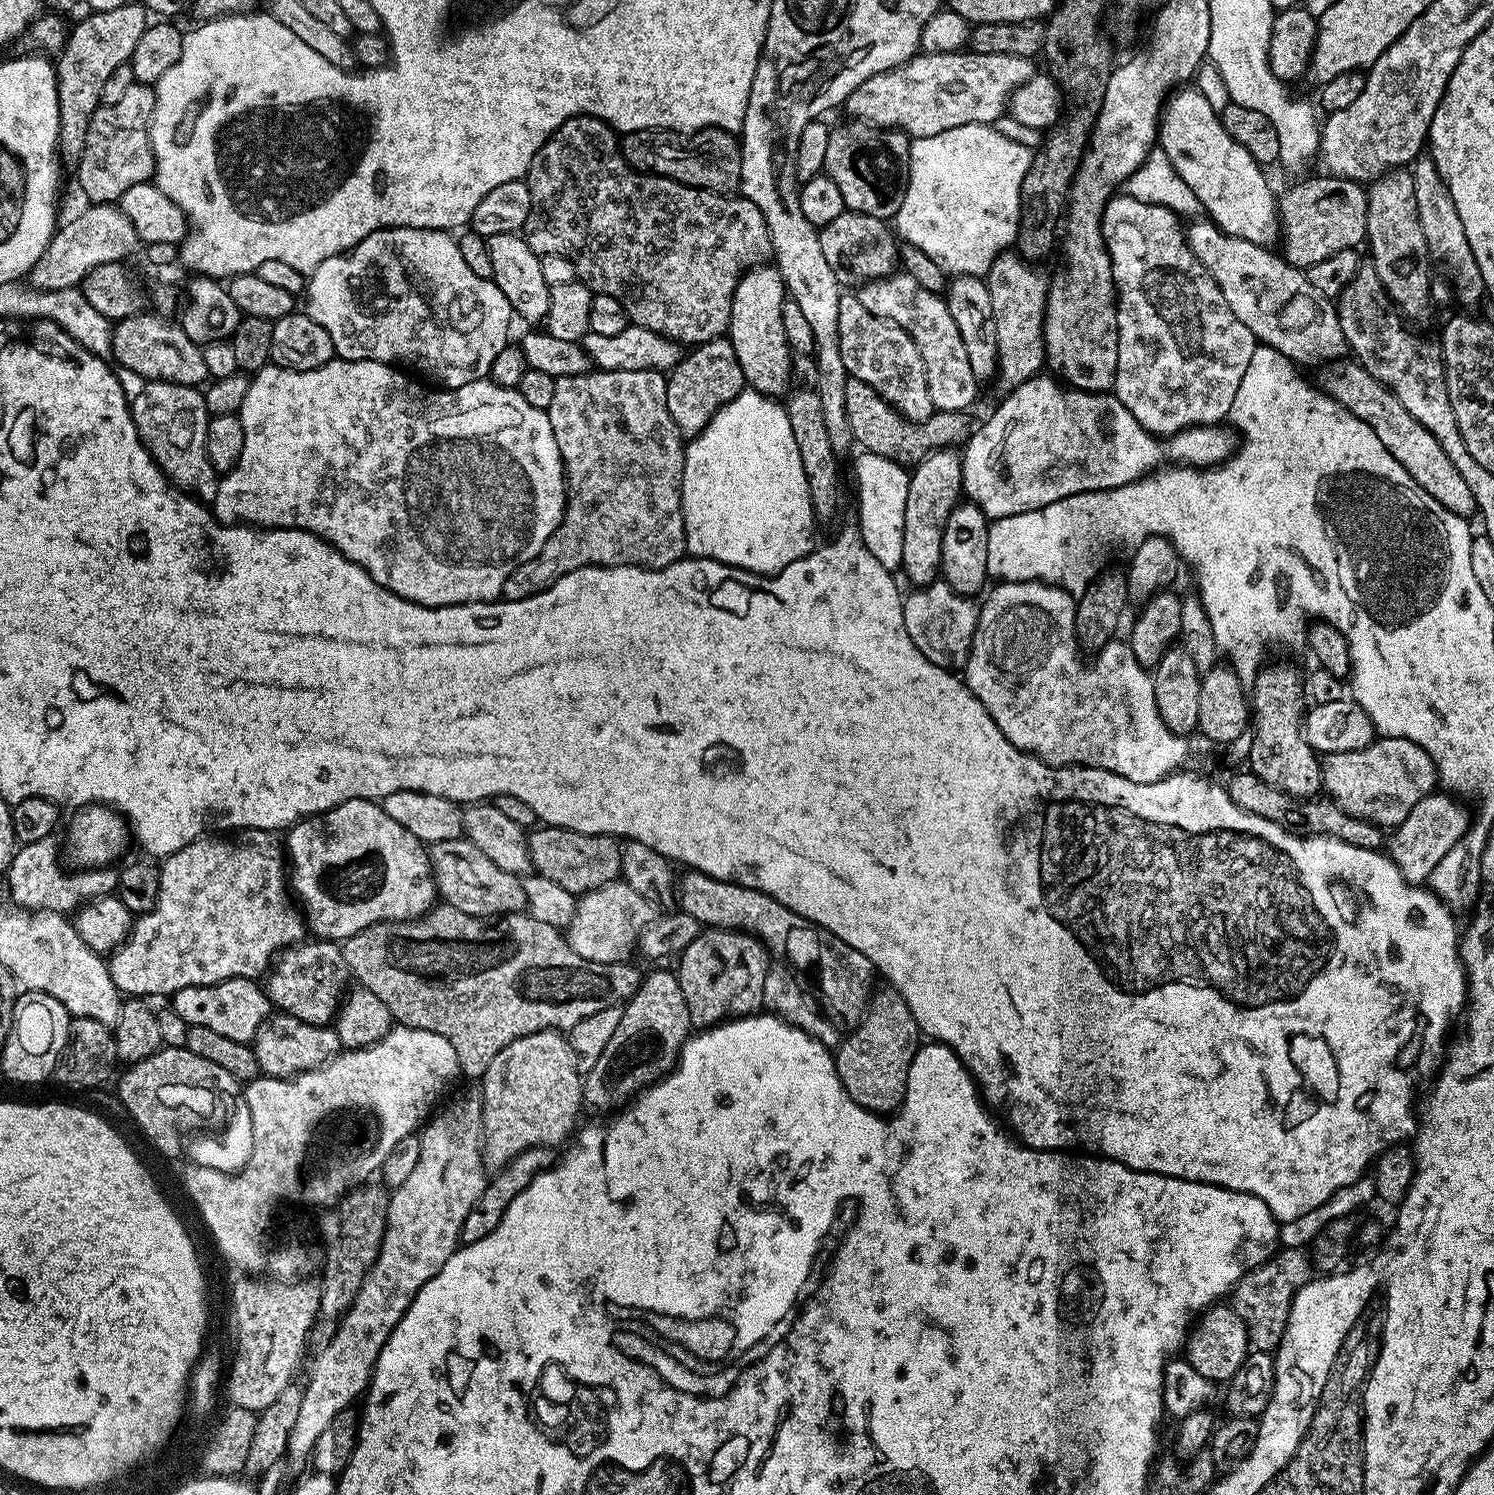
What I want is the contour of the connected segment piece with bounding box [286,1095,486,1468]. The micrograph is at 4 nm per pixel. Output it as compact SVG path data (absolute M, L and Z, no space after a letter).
M468 1096L442 1108L440 1116L433 1115L423 1125L424 1132L422 1128L419 1133L420 1153L414 1170L402 1186L391 1189L380 1247L354 1302L339 1317L336 1333L313 1358L308 1381L303 1381L304 1393L298 1406L298 1418L290 1430L286 1453L296 1468L309 1463L315 1440L330 1426L331 1420L347 1409L355 1396L365 1395L386 1338L390 1338L418 1290L446 1266L460 1244L462 1222L482 1194L486 1169L482 1155L484 1106L481 1097Z

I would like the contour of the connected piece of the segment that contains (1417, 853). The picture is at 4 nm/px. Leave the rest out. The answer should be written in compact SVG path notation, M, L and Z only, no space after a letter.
M1435 790L1410 812L1409 816L1391 829L1386 840L1386 854L1398 866L1398 870L1406 882L1423 885L1430 874L1434 874L1434 866L1442 862L1442 858L1468 833L1470 812L1467 812L1455 795L1444 790Z

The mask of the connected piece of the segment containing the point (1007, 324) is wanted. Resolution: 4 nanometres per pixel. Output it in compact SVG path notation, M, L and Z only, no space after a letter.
M1005 250L999 254L986 275L990 306L994 306L994 330L998 334L998 366L994 384L1004 394L1013 392L1032 376L1041 375L1046 364L1044 311L1048 305L1050 280L1036 268L1039 267L1035 263L1025 260L1015 251Z

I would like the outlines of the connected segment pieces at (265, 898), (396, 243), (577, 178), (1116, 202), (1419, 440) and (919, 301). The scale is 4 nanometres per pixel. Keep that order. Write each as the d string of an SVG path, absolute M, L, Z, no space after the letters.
M241 828L231 834L205 834L200 839L190 842L182 850L178 850L173 856L167 857L159 865L160 885L158 886L158 898L149 912L137 915L132 925L132 931L125 938L124 943L111 953L107 961L110 978L114 986L128 998L153 998L152 996L171 997L173 992L186 990L186 986L202 986L203 984L217 984L223 980L229 980L235 976L260 978L267 973L274 957L281 950L301 943L306 936L306 921L295 907L288 905L289 893L286 891L286 852L275 840L271 831L263 828Z
M379 228L374 236L362 238L348 252L342 252L335 260L322 262L320 268L316 268L310 274L310 279L306 284L308 294L308 305L306 311L330 338L336 347L336 356L346 360L377 360L383 364L393 366L408 366L413 364L420 372L425 372L432 380L440 380L439 387L444 390L461 388L472 380L482 380L489 375L490 365L494 358L506 346L504 340L504 327L508 328L514 321L512 304L502 294L496 290L496 283L486 277L476 277L472 275L470 266L462 258L461 251L457 248L457 237L455 235L444 235L438 228Z
M571 116L540 147L538 154L534 154L526 173L526 183L530 190L532 209L522 232L528 241L530 250L534 250L539 257L546 254L562 254L576 267L577 277L583 283L591 286L599 295L618 298L618 302L622 302L631 323L665 336L681 346L695 346L704 344L708 340L721 339L728 330L732 299L738 282L748 269L765 263L772 256L770 230L762 218L762 210L758 210L754 202L750 202L739 194L720 195L716 192L707 192L705 188L690 188L687 184L669 180L667 176L636 171L626 162L624 153L620 151L617 133L605 120L599 120L593 116Z
M1127 194L1113 195L1104 208L1104 216L1100 220L1100 232L1110 254L1112 263L1112 280L1116 283L1116 325L1118 326L1118 366L1116 367L1116 382L1114 395L1138 418L1141 426L1153 436L1167 438L1183 428L1199 428L1201 424L1220 424L1225 419L1234 402L1234 394L1238 394L1238 385L1242 383L1242 374L1246 374L1246 366L1250 366L1250 358L1258 346L1256 336L1242 324L1230 310L1222 290L1214 278L1208 273L1206 266L1192 253L1182 227L1181 217L1166 206L1158 206L1150 202L1142 202L1138 198L1130 198Z
M1332 362L1321 367L1319 387L1343 408L1362 418L1362 422L1366 422L1370 430L1378 434L1378 442L1382 442L1382 446L1394 454L1396 461L1414 478L1414 482L1418 482L1418 486L1422 486L1432 498L1459 516L1471 517L1471 512L1473 515L1477 511L1476 499L1466 486L1466 478L1458 474L1458 466L1446 458L1446 450L1442 450L1438 438L1434 438L1434 434L1430 434L1430 430L1426 430L1426 426L1422 426L1422 422L1418 422L1414 414L1406 410L1406 406L1402 406L1400 399L1363 366L1355 362L1344 363Z
M897 270L881 280L869 280L858 288L862 306L870 314L896 324L912 338L922 354L926 366L926 378L933 409L942 412L962 412L971 409L976 400L978 382L974 370L970 370L970 358L966 358L966 346L962 346L962 334L950 318L947 301L930 290L922 290L907 272Z

